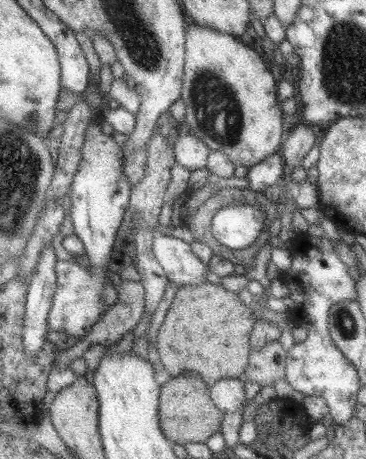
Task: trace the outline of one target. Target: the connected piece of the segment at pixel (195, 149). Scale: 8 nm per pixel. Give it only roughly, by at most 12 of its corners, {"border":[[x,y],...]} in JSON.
{"border":[[181,131],[174,160],[193,171],[206,167],[210,149]]}

